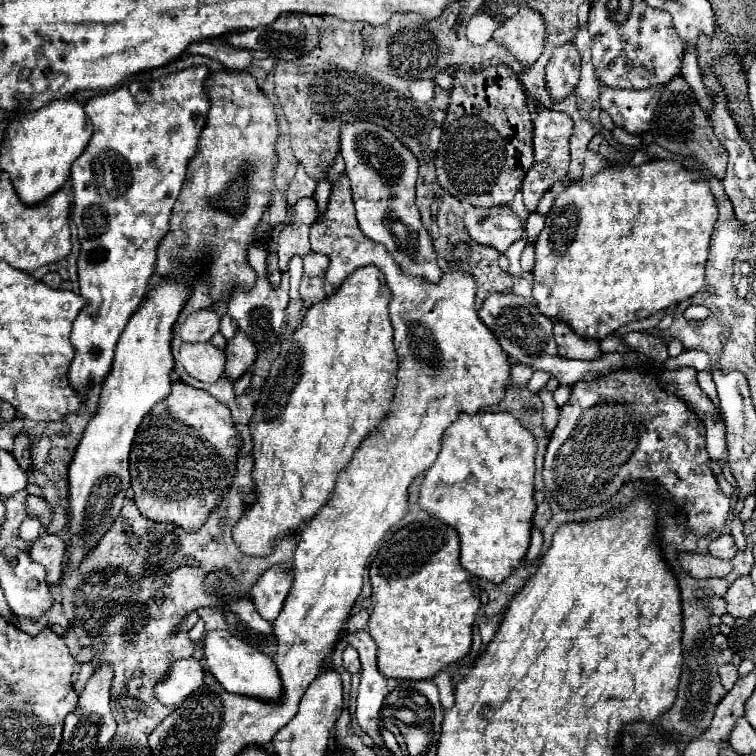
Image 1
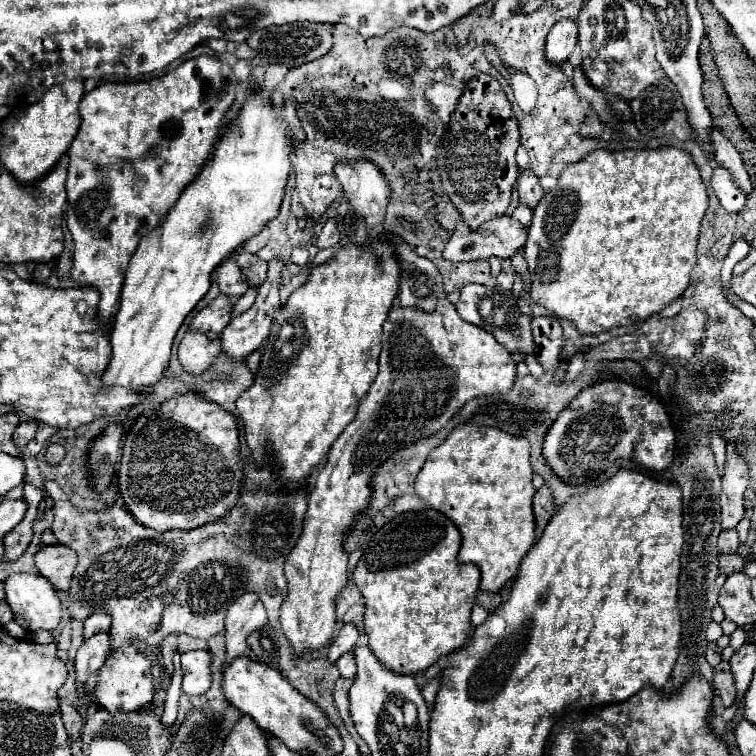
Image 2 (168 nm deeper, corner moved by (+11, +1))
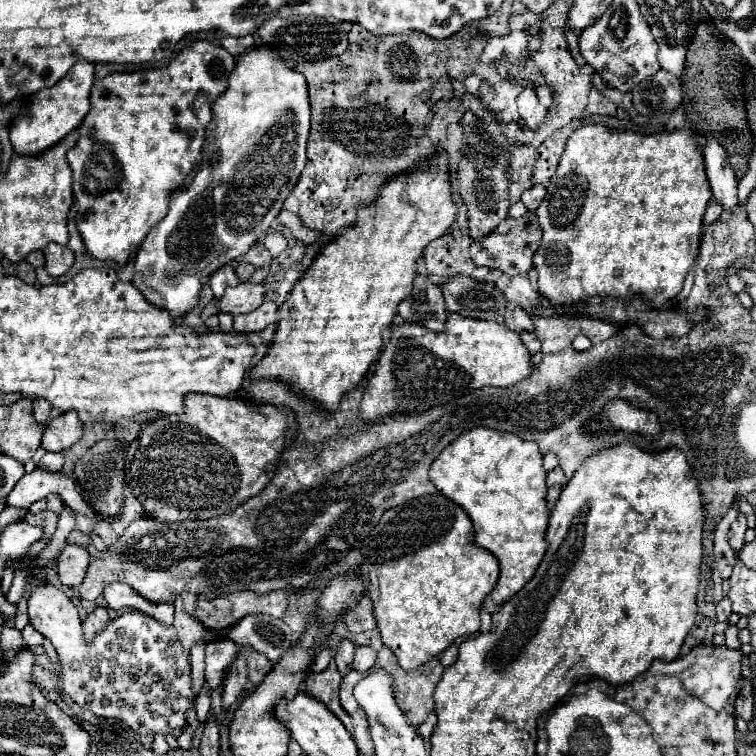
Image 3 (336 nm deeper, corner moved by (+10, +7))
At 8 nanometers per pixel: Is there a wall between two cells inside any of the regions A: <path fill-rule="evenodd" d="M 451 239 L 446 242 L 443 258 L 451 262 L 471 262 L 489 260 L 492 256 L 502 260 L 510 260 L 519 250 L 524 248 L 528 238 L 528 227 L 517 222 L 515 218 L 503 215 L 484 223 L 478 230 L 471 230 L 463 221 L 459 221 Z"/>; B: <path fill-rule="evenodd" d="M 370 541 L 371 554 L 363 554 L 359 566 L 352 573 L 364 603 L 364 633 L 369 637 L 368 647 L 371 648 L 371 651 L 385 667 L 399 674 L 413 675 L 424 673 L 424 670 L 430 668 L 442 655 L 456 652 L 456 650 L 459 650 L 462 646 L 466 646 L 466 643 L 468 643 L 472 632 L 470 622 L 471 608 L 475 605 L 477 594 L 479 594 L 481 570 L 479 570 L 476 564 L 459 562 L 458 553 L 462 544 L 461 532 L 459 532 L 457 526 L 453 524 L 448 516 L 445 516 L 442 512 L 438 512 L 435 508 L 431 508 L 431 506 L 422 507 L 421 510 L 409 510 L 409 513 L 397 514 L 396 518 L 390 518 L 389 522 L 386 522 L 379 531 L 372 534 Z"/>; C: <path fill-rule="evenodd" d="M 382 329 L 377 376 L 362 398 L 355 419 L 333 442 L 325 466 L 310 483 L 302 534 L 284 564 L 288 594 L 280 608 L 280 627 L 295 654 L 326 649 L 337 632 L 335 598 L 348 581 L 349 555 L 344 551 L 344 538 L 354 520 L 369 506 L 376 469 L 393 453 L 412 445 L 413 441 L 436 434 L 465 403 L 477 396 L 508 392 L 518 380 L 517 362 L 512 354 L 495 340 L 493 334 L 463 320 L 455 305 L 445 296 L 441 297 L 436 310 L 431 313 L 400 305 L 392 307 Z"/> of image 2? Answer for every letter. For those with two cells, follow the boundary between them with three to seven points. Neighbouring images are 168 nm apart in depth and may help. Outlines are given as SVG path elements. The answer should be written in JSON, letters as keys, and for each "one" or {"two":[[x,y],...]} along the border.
{"A":"one","B":"one","C":"one"}

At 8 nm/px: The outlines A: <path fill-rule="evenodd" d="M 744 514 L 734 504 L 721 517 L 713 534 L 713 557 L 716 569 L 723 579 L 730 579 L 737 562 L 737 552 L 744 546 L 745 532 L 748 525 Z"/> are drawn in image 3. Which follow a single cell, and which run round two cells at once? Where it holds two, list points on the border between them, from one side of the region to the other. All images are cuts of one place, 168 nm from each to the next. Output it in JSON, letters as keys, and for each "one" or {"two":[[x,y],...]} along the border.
{"A":{"two":[[741,513],[730,524],[726,536],[727,542],[736,553]]}}

